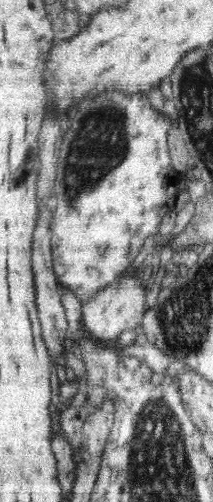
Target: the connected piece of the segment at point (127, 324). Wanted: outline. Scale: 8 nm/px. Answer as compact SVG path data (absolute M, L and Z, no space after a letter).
M134 274L118 277L102 287L92 298L82 302L83 324L85 330L101 342L115 343L120 333L129 330L139 331L142 318L146 313L146 296L142 279Z

